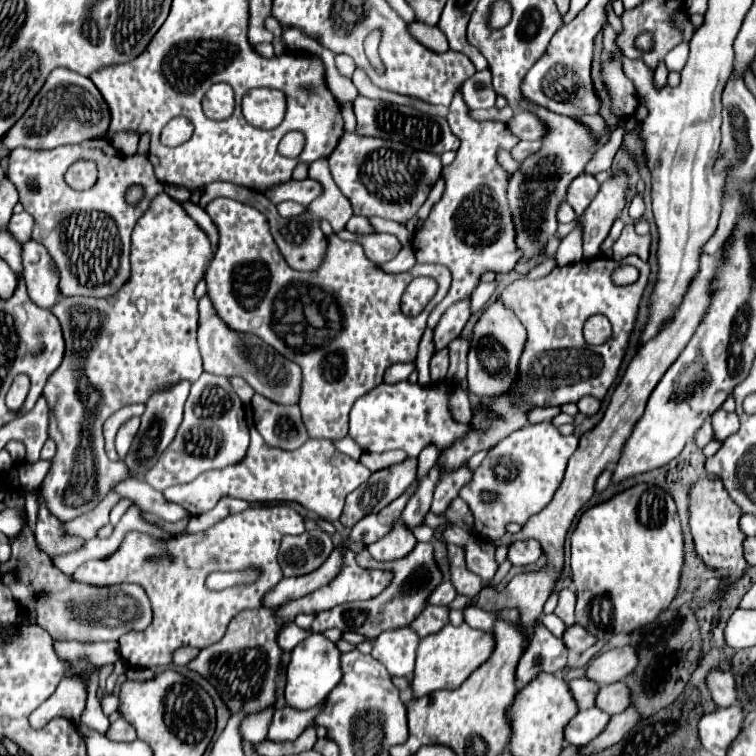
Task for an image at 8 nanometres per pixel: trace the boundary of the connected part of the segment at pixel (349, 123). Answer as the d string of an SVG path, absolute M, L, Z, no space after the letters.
M347 102L341 106L341 115L344 120L344 127L346 132L355 132L356 118L352 110L352 102Z

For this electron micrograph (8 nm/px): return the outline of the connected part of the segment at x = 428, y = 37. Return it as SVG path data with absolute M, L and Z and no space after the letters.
M414 21L414 23L408 23L408 31L416 41L420 41L430 51L434 51L434 53L446 53L448 51L446 35L438 27L430 27L430 25Z

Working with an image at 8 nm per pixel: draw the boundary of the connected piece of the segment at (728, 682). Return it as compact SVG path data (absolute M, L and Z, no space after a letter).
M712 671L708 675L708 687L712 691L714 701L720 707L730 707L738 701L738 693L736 693L736 683L732 681L732 673L726 671Z

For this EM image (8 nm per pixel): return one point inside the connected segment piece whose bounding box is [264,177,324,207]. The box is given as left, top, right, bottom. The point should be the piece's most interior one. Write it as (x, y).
(304, 192)

